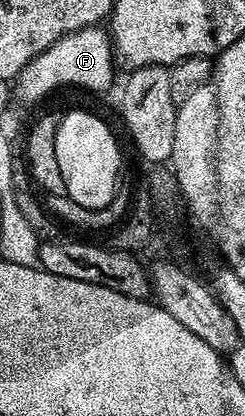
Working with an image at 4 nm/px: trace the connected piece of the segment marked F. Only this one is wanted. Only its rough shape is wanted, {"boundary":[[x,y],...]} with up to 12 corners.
{"boundary":[[101,25],[65,34],[23,68],[26,102],[61,86],[106,90],[116,71]]}

